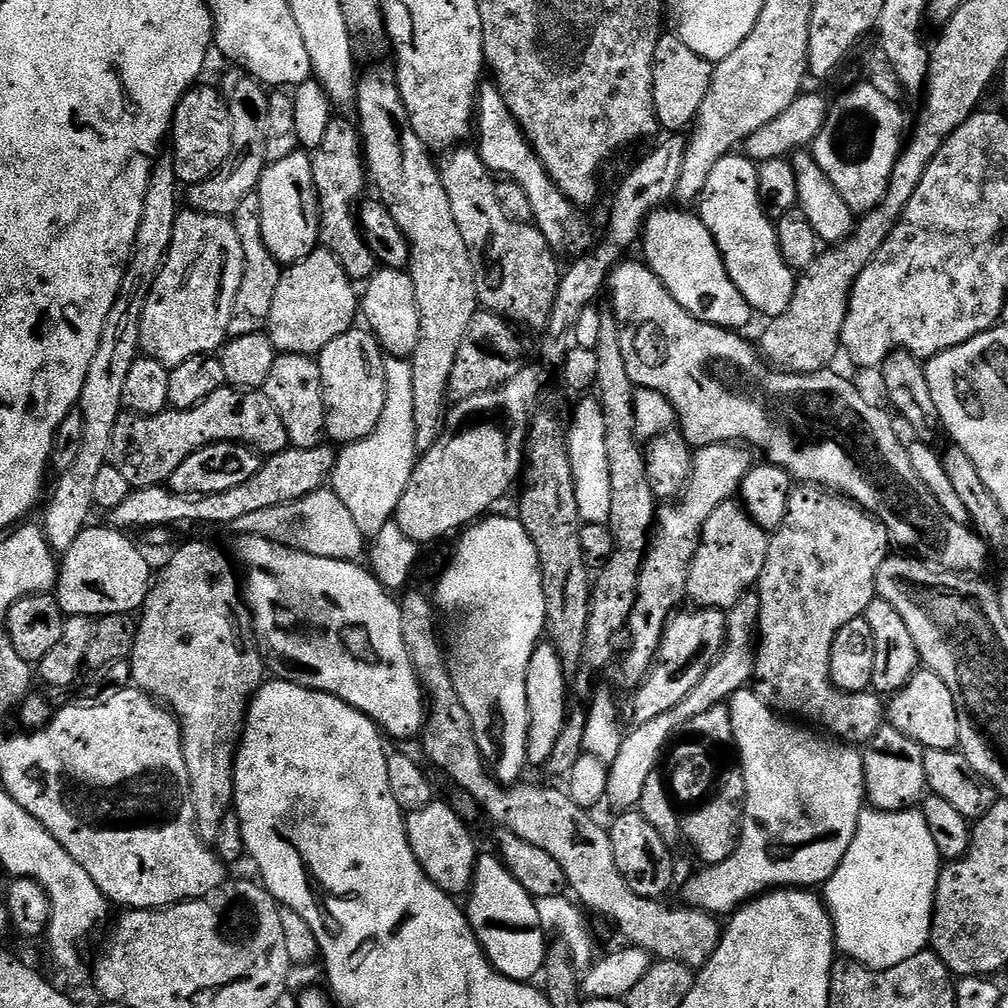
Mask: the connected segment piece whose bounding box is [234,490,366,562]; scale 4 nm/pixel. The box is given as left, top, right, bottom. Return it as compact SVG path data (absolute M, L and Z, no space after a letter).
M331 490L311 492L306 498L294 504L274 506L270 510L258 510L255 514L246 514L246 518L238 518L234 526L240 534L265 536L267 540L275 540L289 546L299 545L301 549L318 558L334 558L335 560L359 561L366 552L366 539L357 523L350 516L349 510L339 501Z

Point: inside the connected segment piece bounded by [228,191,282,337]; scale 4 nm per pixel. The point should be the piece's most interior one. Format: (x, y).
(252, 305)

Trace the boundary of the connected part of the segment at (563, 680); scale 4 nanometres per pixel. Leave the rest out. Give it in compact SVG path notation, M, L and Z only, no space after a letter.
M541 642L537 645L530 658L526 673L526 698L529 700L529 742L528 764L547 765L550 754L554 754L554 745L562 735L564 724L568 720L570 703L570 682L564 674L562 658L558 658L558 650L551 642Z

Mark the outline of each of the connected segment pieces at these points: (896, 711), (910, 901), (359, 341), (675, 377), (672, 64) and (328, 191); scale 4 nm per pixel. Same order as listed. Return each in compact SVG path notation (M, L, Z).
M921 667L906 682L902 691L895 693L886 704L886 720L894 730L902 730L906 738L914 738L926 750L956 750L960 747L960 723L958 722L958 706L954 702L954 694L950 694L950 686L938 678L926 667Z
M869 807L861 812L860 825L856 827L854 842L850 842L850 850L846 850L846 858L842 858L838 870L834 870L834 874L822 888L823 899L832 914L832 928L836 932L836 947L839 955L854 960L857 964L865 964L868 968L882 969L898 966L902 962L906 962L906 958L914 958L914 954L925 951L932 939L932 907L934 906L941 867L942 861L938 854L938 846L934 846L934 837L930 835L930 826L926 826L923 811L880 812L874 807Z
M353 326L318 355L324 387L324 430L327 439L337 440L332 442L340 446L367 438L378 426L385 405L386 353L371 331L361 328Z
M625 259L612 269L606 285L607 291L612 291L612 308L610 308L610 312L611 315L616 317L620 327L622 358L626 358L626 374L630 374L632 383L637 388L649 388L652 391L657 391L658 394L664 395L671 402L673 410L676 412L678 428L683 433L686 442L693 449L710 446L711 444L731 444L733 442L743 442L748 446L756 444L757 449L755 448L755 451L757 453L759 453L758 451L764 452L763 459L767 463L786 470L792 475L793 481L800 484L818 484L822 488L829 489L841 496L846 496L848 499L853 500L854 503L860 505L861 508L864 508L869 514L875 516L877 520L881 520L886 526L893 545L901 544L902 547L909 548L909 550L904 550L941 568L973 574L980 574L985 571L983 568L987 566L988 556L990 557L988 544L968 524L954 522L954 518L950 518L950 514L946 514L946 510L942 510L938 498L934 498L934 494L930 494L930 490L926 490L922 478L918 478L918 473L914 471L914 465L910 463L908 444L905 441L900 441L900 436L896 433L896 428L892 425L891 418L878 405L871 404L846 377L839 376L838 373L832 372L833 370L822 372L782 372L779 368L772 367L758 351L757 345L753 341L751 344L750 341L743 340L740 337L743 335L739 331L719 328L694 318L694 314L686 311L672 297L670 290L666 290L664 283L648 269L647 264L639 259L636 259L637 261L630 259Z
M661 35L654 50L652 89L656 122L663 131L665 128L665 133L683 133L695 121L702 101L706 98L706 90L710 90L713 67L713 61L694 54L694 50L690 50L690 46L686 46L686 42L682 42L680 36Z
M340 115L333 118L330 126L326 126L322 146L315 148L311 157L316 197L320 203L319 247L338 258L342 270L346 270L349 281L367 282L377 273L378 265L358 223L358 205L366 196L366 165L357 121L347 120Z

